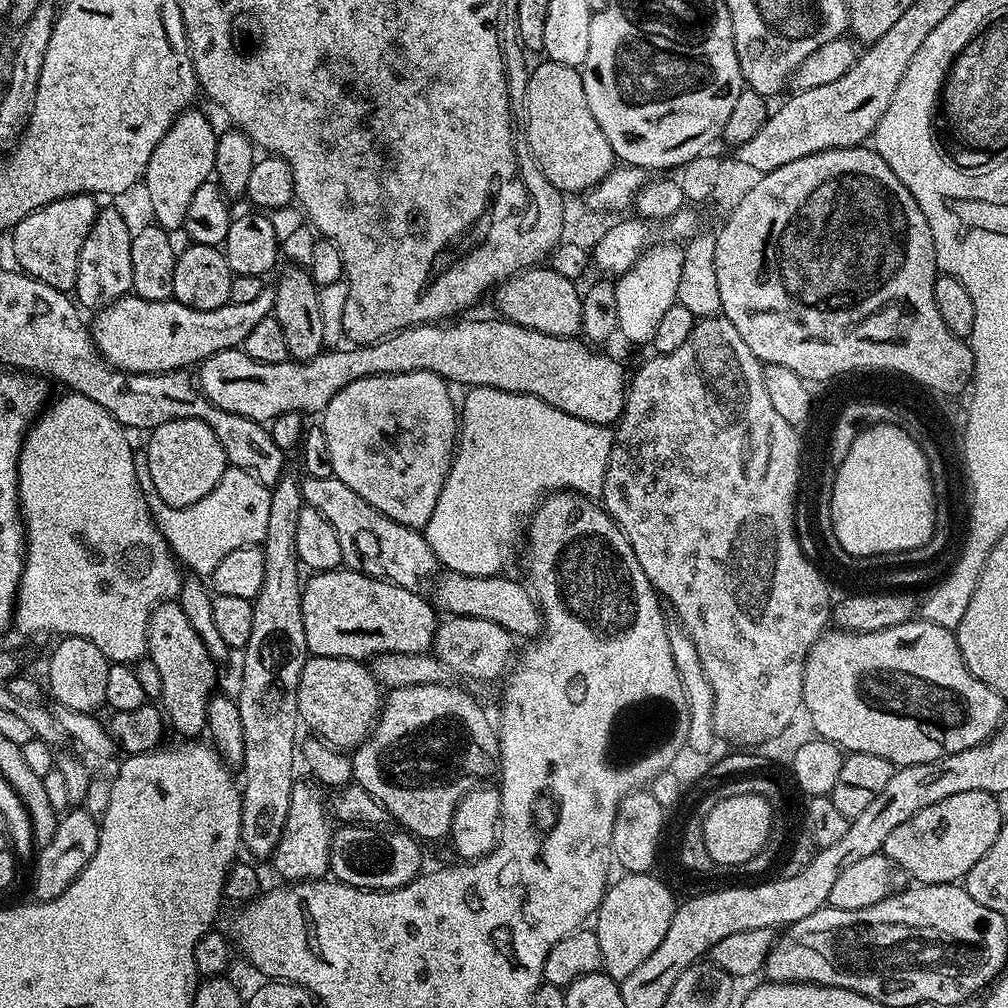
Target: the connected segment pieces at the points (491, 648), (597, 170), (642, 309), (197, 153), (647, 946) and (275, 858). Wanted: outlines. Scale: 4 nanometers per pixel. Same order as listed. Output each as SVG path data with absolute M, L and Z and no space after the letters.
M448 616L437 623L432 648L436 659L443 662L449 673L456 675L457 672L458 675L469 676L472 680L499 681L513 663L514 653L517 651L515 643L517 641L512 633L494 622L486 622L473 616Z
M549 59L543 63L529 71L526 98L522 102L527 151L561 194L584 194L612 171L612 147L606 142L606 134L602 134L602 126L594 122L594 114L590 114L586 90L582 90L580 68L562 66Z
M653 242L644 249L644 253L631 264L627 270L619 273L615 281L618 298L618 332L632 344L651 345L658 325L666 310L677 303L678 282L681 271L684 249L679 243Z
M196 106L186 108L176 117L162 142L154 148L144 171L142 188L148 191L148 204L156 215L153 216L155 223L169 234L175 233L175 228L183 229L186 210L190 210L194 192L202 182L210 179L216 166L218 132L212 129L211 122L198 109Z
M651 871L630 872L621 875L621 880L613 879L594 913L594 931L598 946L602 946L602 970L611 980L619 982L630 978L637 966L642 966L642 962L654 954L662 938L666 938L666 930L670 930L670 918L674 918L678 900L652 875Z
M297 779L290 794L290 814L286 814L286 826L278 846L272 851L270 863L284 882L318 880L329 871L328 863L332 857L332 834L334 824L328 821L330 808L324 805L325 789L315 779Z

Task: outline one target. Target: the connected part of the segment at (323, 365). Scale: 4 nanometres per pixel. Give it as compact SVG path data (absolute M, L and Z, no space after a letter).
M456 318L451 322L429 322L427 324L411 324L409 328L398 330L394 334L384 336L380 340L376 340L373 344L357 344L349 347L349 352L331 352L325 350L318 353L312 360L297 362L291 358L282 362L258 362L254 358L250 358L240 348L227 348L218 354L214 354L210 358L206 358L199 365L198 383L204 397L214 405L215 408L222 410L230 410L230 414L242 414L242 418L250 418L251 420L259 420L261 422L271 422L274 418L278 418L287 412L298 412L301 414L309 414L308 412L323 413L324 407L330 402L330 398L334 398L334 394L338 394L350 382L356 382L358 378L366 378L367 376L385 376L386 374L394 374L395 372L437 372L442 379L451 382L453 385L464 384L463 386L471 386L474 388L497 388L498 390L506 390L507 392L521 392L527 396L537 396L542 398L542 402L546 402L550 406L554 406L558 410L562 410L566 414L574 414L574 418L582 418L586 422L594 422L595 424L606 424L609 426L615 425L619 421L620 416L624 412L624 397L626 395L626 372L624 376L624 368L612 356L603 356L603 351L597 350L595 347L589 346L583 339L573 338L571 336L555 336L554 334L542 334L538 330L530 330L524 328L521 324L512 324L510 321L503 318L495 318L496 320L464 320L465 318Z

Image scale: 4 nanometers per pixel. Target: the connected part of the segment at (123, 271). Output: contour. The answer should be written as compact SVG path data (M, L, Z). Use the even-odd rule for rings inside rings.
M108 208L99 213L96 225L86 234L78 258L78 278L74 289L75 299L81 309L99 310L107 304L132 292L132 267L130 266L130 246L133 229L128 228L128 220L116 208Z

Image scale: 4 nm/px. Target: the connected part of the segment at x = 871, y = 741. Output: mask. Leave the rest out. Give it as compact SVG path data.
M913 618L902 622L902 626L890 626L890 630L878 630L877 632L845 632L843 630L828 630L823 636L819 636L814 646L808 652L804 663L804 702L803 711L808 711L808 720L817 737L821 740L829 740L839 744L841 749L848 752L865 752L866 754L878 754L886 758L894 766L906 764L921 764L922 762L934 762L943 756L958 754L958 750L970 750L970 746L978 746L983 740L989 740L992 733L1005 719L1006 701L995 692L986 682L974 678L958 650L958 642L953 629L943 628L934 622L923 618Z

